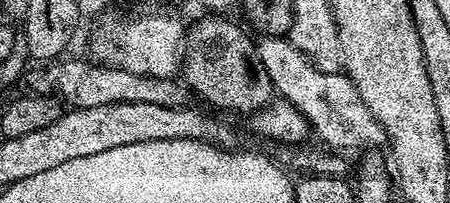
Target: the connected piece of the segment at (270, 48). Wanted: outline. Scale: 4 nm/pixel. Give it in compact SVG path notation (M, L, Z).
M262 37L257 43L258 56L262 66L269 73L274 91L284 101L292 103L306 116L312 126L312 133L319 136L326 147L333 150L341 148L377 148L386 143L384 129L365 106L356 86L346 73L321 72L311 61L282 38Z

